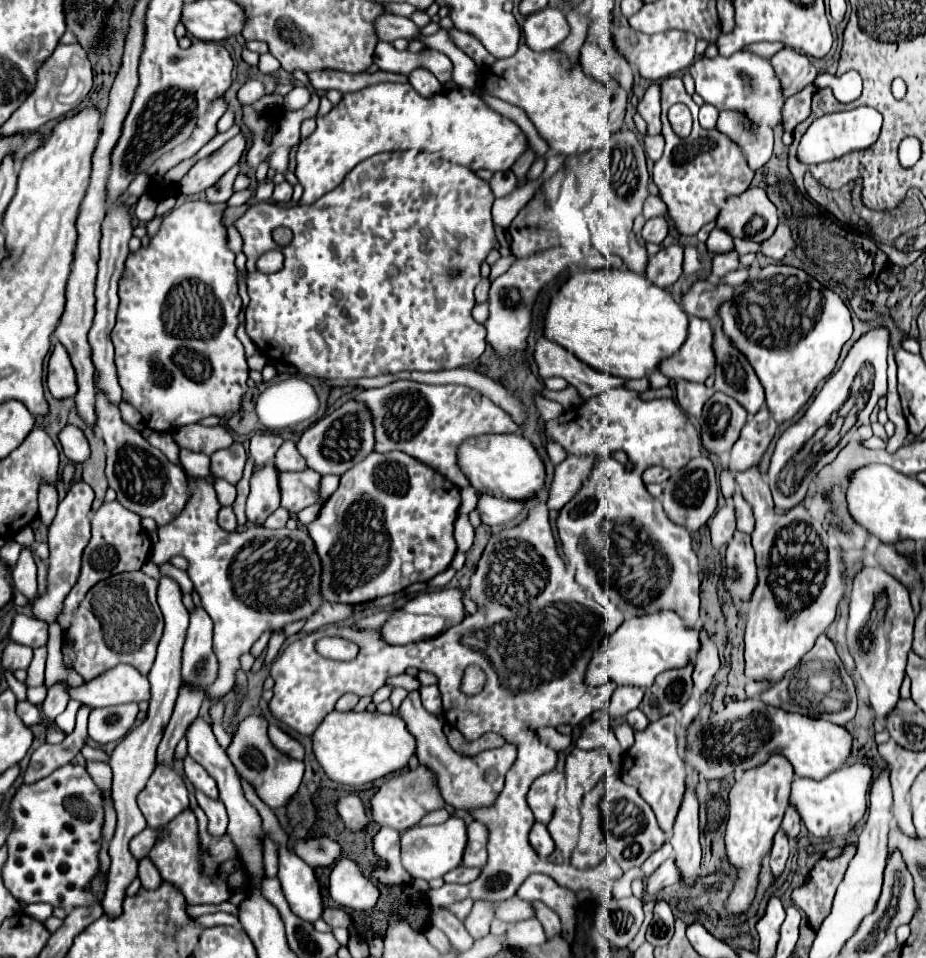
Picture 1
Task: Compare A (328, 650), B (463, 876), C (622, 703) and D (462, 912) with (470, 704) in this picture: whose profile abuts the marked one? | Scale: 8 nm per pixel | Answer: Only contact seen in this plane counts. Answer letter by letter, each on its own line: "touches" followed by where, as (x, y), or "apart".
A: touches (340, 637)
B: touches (465, 883)
C: touches (610, 698)
D: touches (461, 901)

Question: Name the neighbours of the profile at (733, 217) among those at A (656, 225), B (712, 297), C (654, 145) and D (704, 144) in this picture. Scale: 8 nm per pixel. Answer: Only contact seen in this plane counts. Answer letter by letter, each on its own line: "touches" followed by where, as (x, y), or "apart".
A: apart
B: apart
C: apart
D: touches (726, 198)

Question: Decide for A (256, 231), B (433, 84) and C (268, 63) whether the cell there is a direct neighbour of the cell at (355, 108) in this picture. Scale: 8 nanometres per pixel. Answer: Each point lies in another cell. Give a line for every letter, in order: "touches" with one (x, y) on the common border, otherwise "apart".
A: touches (384, 152)
B: touches (424, 95)
C: apart

